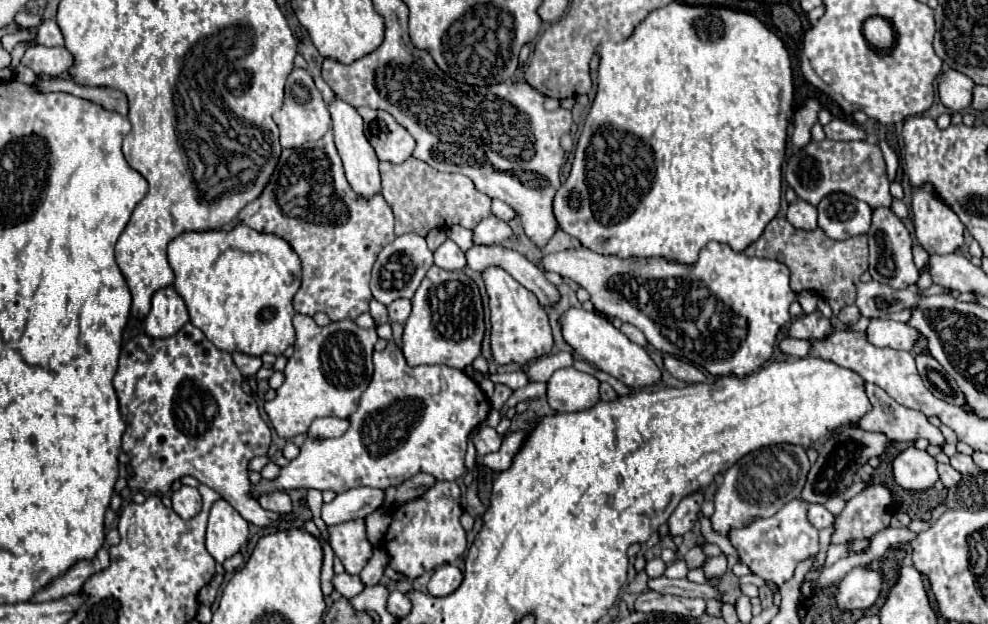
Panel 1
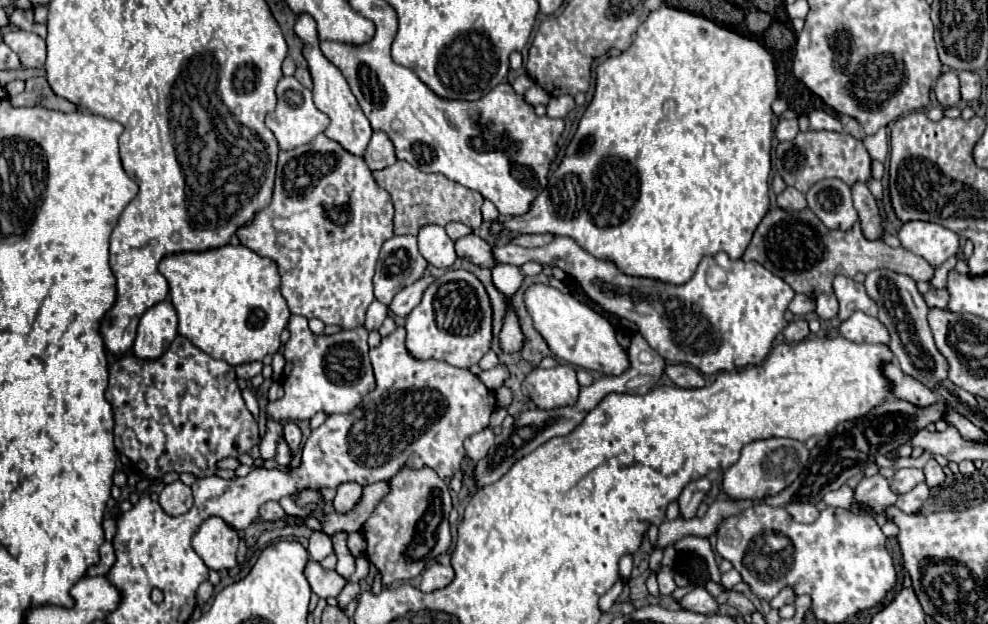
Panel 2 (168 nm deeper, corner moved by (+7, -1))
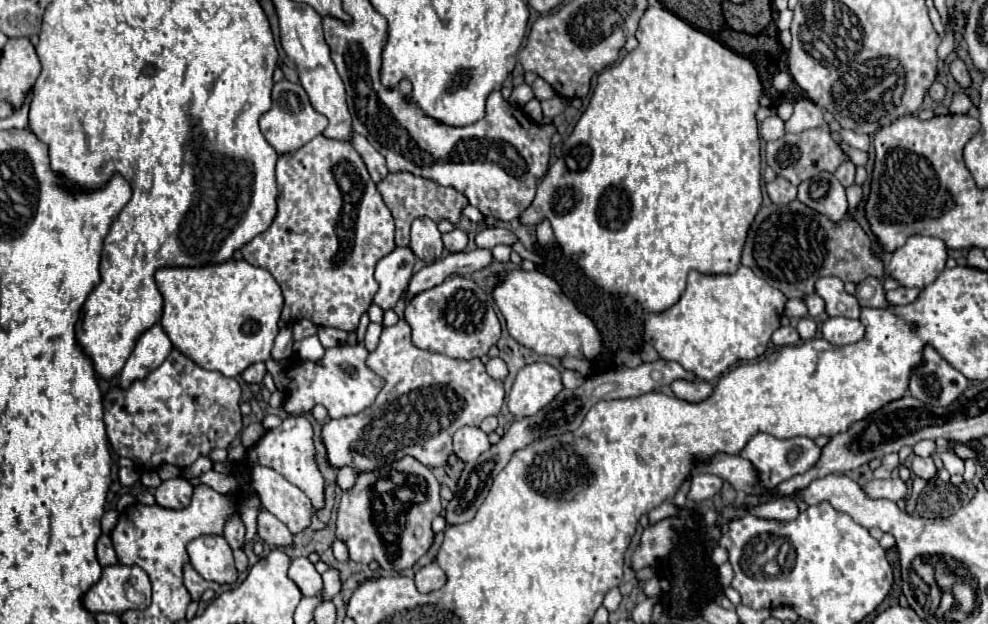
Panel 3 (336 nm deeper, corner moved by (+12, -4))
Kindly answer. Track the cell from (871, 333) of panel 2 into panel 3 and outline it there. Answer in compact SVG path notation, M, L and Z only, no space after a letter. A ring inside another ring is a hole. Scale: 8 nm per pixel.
M829 317L823 327L823 339L827 339L833 345L849 345L857 343L865 335L865 327L857 319L847 317Z

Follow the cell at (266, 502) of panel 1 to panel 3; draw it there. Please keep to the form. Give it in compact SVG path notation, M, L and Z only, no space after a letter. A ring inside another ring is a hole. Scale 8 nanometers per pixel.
M261 511L257 517L257 535L261 541L275 545L279 549L293 545L293 533L269 511Z

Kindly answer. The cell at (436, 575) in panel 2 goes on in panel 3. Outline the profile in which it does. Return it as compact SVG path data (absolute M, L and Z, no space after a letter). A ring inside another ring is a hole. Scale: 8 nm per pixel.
M429 563L421 571L415 573L415 585L421 593L437 591L445 585L445 573L437 563Z

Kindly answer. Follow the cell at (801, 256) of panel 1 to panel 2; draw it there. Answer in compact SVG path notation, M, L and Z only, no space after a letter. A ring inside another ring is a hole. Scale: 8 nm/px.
M780 208L770 210L758 224L742 260L760 262L764 268L770 268L770 272L786 280L794 292L810 298L832 294L832 280L838 274L852 278L858 272L868 274L874 268L890 268L912 276L916 282L930 282L934 276L934 266L922 256L916 256L906 248L890 248L882 240L866 240L860 224L854 224L850 232L828 230L808 208L802 212L782 212Z

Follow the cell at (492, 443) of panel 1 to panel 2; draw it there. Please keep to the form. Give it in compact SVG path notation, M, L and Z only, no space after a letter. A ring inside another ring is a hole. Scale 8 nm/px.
M484 428L482 432L476 432L474 436L468 436L464 440L464 448L466 448L466 454L476 462L476 460L482 460L488 450L492 448L494 444L494 432L490 428Z

